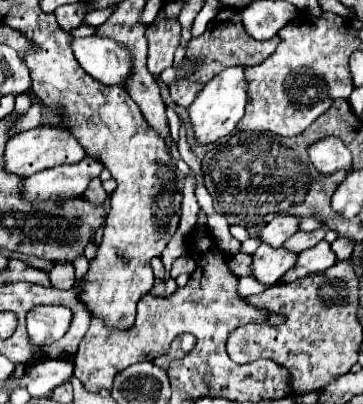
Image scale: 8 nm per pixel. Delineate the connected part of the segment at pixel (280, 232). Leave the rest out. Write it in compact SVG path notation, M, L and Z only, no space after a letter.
M277 216L261 230L259 240L267 242L269 246L283 246L283 242L299 230L299 222L299 216Z

